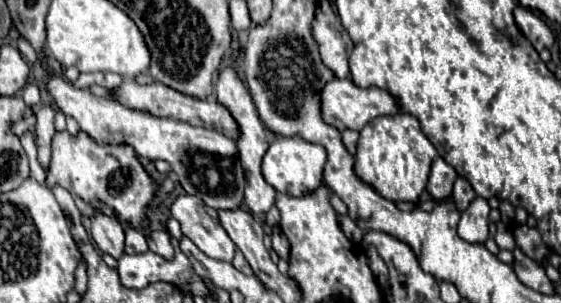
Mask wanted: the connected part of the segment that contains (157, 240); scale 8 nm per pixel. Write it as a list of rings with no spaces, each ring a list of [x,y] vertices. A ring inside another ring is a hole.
[[[157,230],[157,232],[147,232],[147,244],[149,244],[149,250],[163,256],[165,260],[171,260],[173,254],[175,254],[175,248],[171,244],[171,236],[169,232],[165,230]]]

